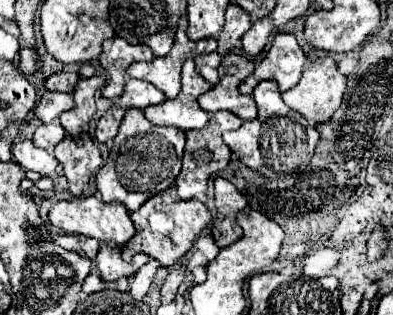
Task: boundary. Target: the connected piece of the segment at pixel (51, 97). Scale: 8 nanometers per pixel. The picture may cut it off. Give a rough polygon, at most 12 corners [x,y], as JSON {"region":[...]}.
{"region":[[44,92],[34,116],[50,124],[74,106],[72,94]]}

